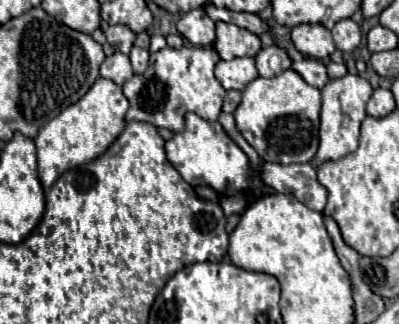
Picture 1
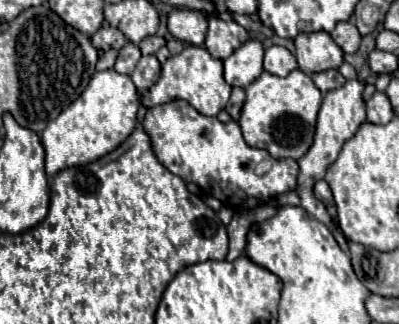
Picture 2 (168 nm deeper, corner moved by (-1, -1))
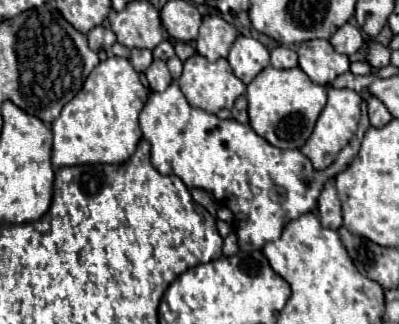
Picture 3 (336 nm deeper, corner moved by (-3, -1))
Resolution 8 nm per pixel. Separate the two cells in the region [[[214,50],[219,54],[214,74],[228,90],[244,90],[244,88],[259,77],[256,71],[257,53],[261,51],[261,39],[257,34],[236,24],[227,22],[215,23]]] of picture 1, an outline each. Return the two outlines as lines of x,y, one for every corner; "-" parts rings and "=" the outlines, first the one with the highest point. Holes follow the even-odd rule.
227,22
215,23
214,50
220,56
220,60
233,60
235,57
256,57
261,51
261,39
257,34
249,32
245,28
239,28
236,24
=
251,56
235,57
229,61
219,59
214,74
226,91
242,91
249,82
259,77
255,57

